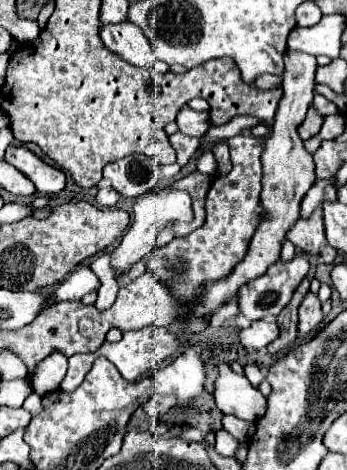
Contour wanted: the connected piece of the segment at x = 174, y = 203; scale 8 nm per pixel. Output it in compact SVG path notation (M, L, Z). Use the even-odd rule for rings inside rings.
M159 189L159 191L151 191L143 197L137 197L135 205L133 205L133 221L127 229L127 233L121 239L121 245L113 251L113 267L119 273L125 273L133 263L137 263L143 255L151 253L155 249L155 241L157 235L161 231L161 227L165 227L169 221L191 221L193 219L193 211L191 211L191 195L187 191L179 191L179 189Z

